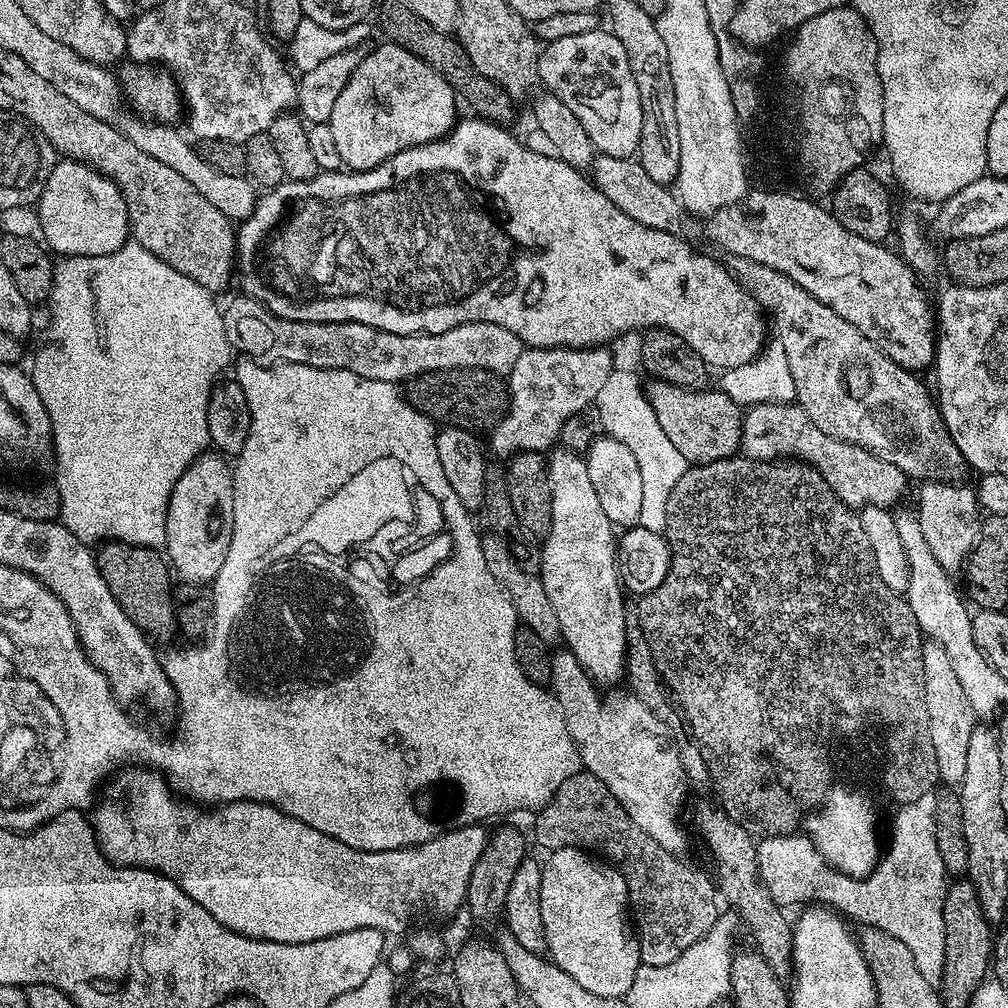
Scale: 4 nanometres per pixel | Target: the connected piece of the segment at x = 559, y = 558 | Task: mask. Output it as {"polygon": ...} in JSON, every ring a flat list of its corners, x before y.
{"polygon":[[556,446,547,462,552,482,552,528,540,548,540,581,546,586,554,614,558,614,567,651,576,655,593,681,623,681,629,621,624,620,626,592,620,583,617,533,612,533,614,525,606,518,602,502,598,502,587,459,568,447]]}

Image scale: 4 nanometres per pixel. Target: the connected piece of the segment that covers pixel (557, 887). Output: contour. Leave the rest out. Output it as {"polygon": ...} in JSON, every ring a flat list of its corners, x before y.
{"polygon":[[558,848,547,853,548,861,545,859,542,864,542,926,544,937,548,943,546,952,550,960,557,964,566,974,579,983,590,993,600,995,602,998,627,997,630,986,640,969,640,942,637,933,634,931,633,921,630,919,630,905,628,902,628,887,622,878,619,867,589,854,582,848]]}

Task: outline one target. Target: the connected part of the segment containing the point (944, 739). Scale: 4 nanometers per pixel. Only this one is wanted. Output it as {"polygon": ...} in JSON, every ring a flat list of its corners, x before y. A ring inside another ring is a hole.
{"polygon":[[935,642,924,644,924,716,928,720,926,735,936,759,937,777,948,783,945,785,960,785,966,774,966,754,970,754,970,738,977,730,978,717,962,690,962,682,958,682,958,674,954,674,946,650]]}

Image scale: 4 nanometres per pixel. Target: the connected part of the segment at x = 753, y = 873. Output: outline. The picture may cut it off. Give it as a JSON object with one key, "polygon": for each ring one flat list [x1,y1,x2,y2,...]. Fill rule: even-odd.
{"polygon":[[715,807,704,808,700,812,700,832,704,835,704,840,708,843,708,852,712,855,712,864,716,867,714,871,714,883,718,889,719,895,723,897,732,908,736,908,738,915,744,919,746,927,752,931,752,936,756,939,754,945,755,951,760,954,762,959,769,963,770,969,774,970,779,980,787,981,793,975,792,966,792,930,793,925,787,920,785,909,779,908,770,898,770,894,764,888,764,882,760,879,760,867,756,861,757,841,742,826,733,822,723,810,717,810]]}

